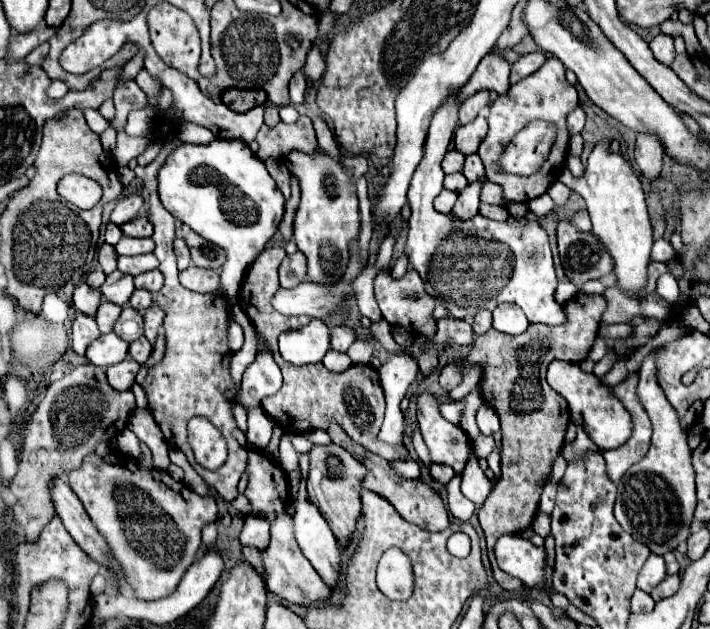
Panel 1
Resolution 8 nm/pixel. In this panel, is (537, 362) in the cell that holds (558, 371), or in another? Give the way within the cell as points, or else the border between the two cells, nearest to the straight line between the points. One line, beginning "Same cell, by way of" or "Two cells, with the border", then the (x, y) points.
Two cells, with the border (572, 421), (566, 400), (549, 386), (546, 373), (549, 364), (556, 361), (579, 365)

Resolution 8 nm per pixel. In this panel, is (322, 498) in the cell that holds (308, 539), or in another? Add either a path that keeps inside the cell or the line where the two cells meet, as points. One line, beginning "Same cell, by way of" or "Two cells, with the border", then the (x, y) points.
Two cells, with the border (306, 481), (309, 502), (318, 508), (326, 523), (329, 523), (330, 531), (335, 535), (337, 544), (342, 550)

